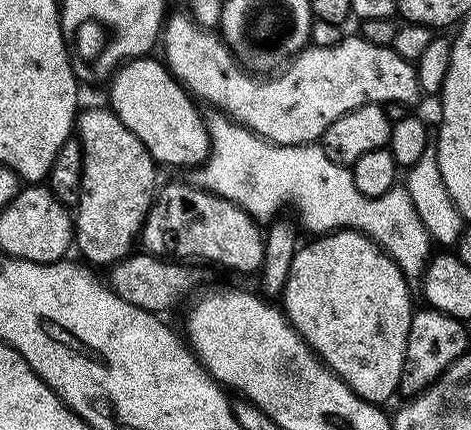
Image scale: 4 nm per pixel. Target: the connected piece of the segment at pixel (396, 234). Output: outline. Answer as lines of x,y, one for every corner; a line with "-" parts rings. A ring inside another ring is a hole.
218,113
215,119
209,120
210,129
210,156
205,163
193,172
193,182
197,186
220,198
226,198
234,202
240,209
247,211
257,221
270,221
285,203
291,203
294,211
298,214
297,222
303,228
314,231
315,236
324,235
331,231
359,231
373,239
387,255
396,261
396,265
407,280
421,280
426,267
432,258
432,240
428,229
424,229
424,221
416,214
416,208
412,205
412,197
408,197
405,186
396,185
388,193
380,197
364,197
360,189
356,189
356,181
352,181
352,173
349,167
341,167
332,161
324,153
321,145
307,145
304,147
289,147
278,143
269,143
262,139
241,123

